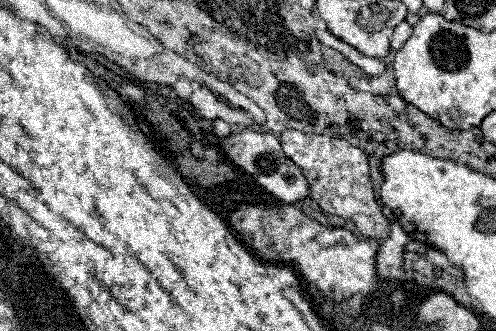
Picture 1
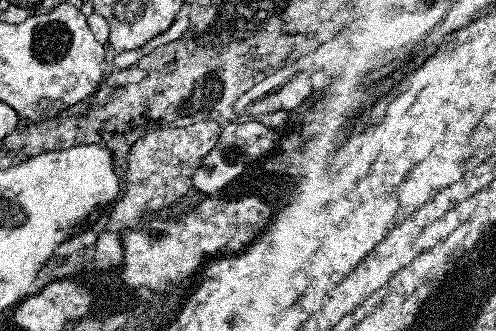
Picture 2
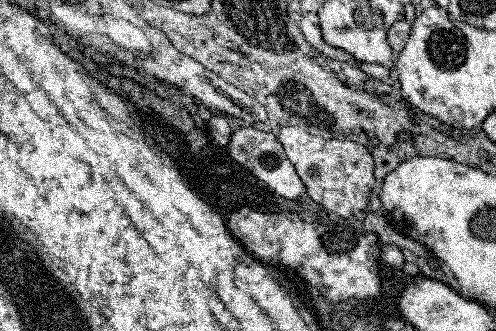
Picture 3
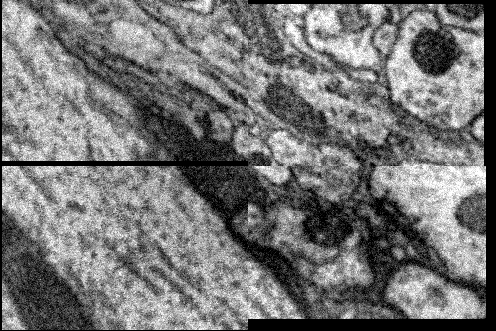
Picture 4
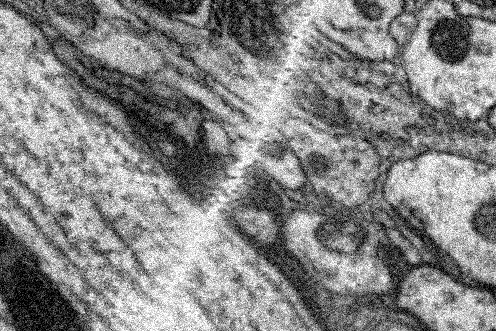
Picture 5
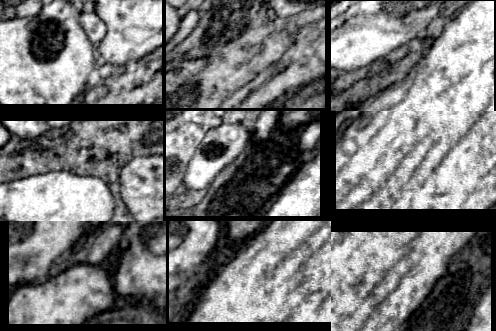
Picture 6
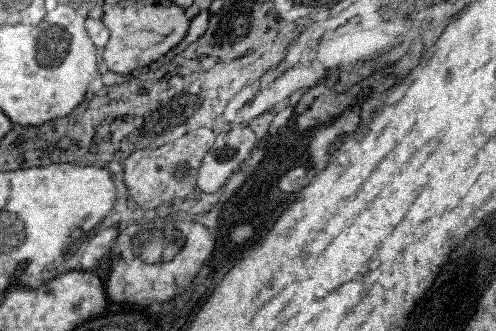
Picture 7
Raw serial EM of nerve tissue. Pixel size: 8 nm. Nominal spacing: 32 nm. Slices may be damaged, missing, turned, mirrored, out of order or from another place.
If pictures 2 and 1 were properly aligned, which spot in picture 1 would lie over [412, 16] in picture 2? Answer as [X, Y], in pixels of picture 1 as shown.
[79, 8]

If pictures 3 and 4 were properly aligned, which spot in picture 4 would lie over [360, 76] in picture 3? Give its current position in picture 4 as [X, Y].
[347, 79]

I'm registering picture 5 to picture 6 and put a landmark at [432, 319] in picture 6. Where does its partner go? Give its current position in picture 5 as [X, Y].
[52, 315]

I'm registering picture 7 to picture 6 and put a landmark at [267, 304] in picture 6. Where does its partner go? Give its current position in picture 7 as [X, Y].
[264, 314]

